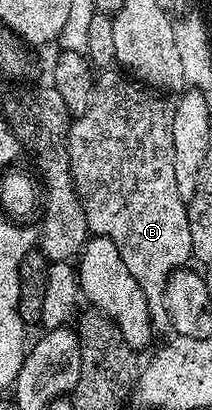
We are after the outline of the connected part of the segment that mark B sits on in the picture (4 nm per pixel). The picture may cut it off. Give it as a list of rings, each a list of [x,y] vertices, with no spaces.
[[[106,70],[94,81],[94,89],[88,102],[88,110],[80,114],[70,125],[70,133],[64,138],[64,147],[70,159],[70,173],[74,179],[74,185],[78,191],[80,202],[84,206],[84,214],[88,218],[88,226],[91,233],[96,236],[107,236],[116,246],[122,255],[124,266],[136,278],[136,282],[144,290],[144,298],[150,307],[150,317],[154,319],[155,325],[162,326],[167,323],[166,314],[166,284],[170,280],[173,272],[185,269],[186,263],[192,260],[192,230],[190,229],[190,214],[187,201],[180,198],[180,190],[176,190],[176,154],[174,153],[174,143],[172,142],[172,118],[174,117],[171,105],[165,104],[161,100],[163,97],[157,91],[135,82],[129,75],[118,70]]]

